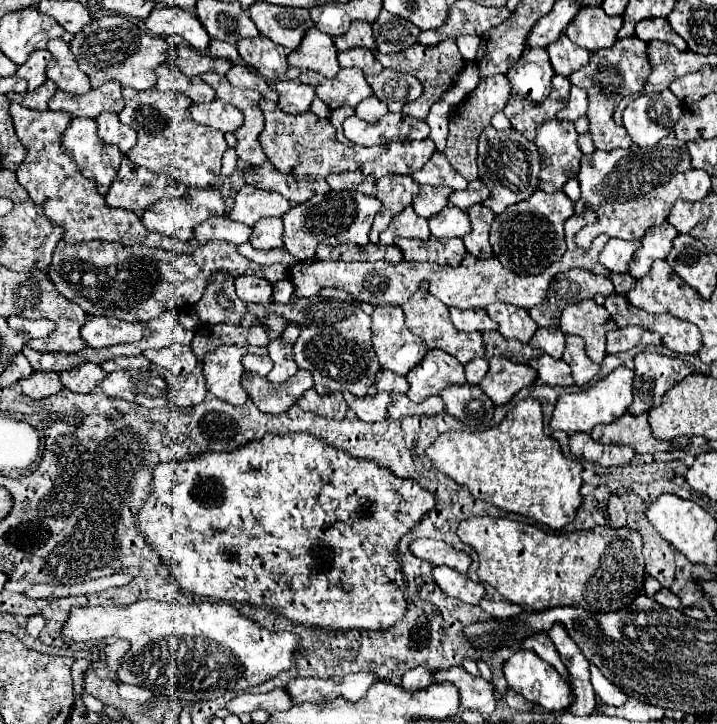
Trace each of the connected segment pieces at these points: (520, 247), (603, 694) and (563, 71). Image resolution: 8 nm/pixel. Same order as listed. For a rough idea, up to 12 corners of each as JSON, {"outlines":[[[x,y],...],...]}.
{"outlines":[[[536,189],[494,217],[498,261],[538,275],[566,251],[564,191]],[[590,663],[594,691],[606,705],[626,703],[626,695]],[[562,33],[548,45],[554,71],[570,77],[588,63],[590,51]]]}

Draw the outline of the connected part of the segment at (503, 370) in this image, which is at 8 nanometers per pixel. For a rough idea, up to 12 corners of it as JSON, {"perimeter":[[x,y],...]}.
{"perimeter":[[492,357],[480,389],[508,403],[536,381],[530,365]]}

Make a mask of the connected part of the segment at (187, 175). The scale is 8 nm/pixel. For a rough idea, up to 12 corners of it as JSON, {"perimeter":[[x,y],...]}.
{"perimeter":[[124,89],[126,157],[210,187],[224,133],[192,121],[180,91]]}

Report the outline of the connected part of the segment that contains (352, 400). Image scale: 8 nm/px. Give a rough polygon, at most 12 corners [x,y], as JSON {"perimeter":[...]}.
{"perimeter":[[344,391],[344,401],[366,423],[388,417],[390,393],[356,397]]}

